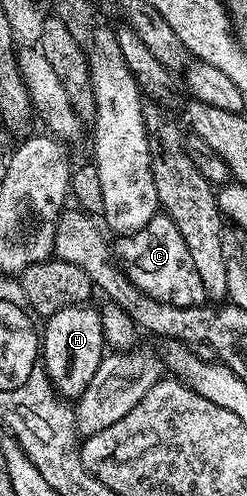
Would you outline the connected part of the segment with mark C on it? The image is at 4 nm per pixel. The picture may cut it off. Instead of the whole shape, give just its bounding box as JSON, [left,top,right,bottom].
[116,215,207,307]

